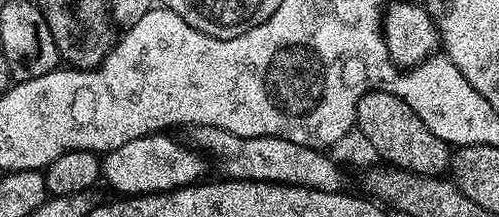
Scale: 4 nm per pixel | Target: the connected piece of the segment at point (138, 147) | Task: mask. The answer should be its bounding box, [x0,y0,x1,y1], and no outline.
[101,133,206,196]

